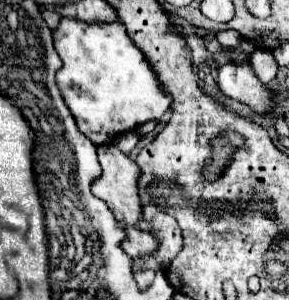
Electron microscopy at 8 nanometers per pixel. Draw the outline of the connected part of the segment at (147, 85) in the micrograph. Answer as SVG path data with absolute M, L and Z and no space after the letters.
M62 18L54 32L54 48L62 60L62 68L56 72L58 88L76 126L96 146L112 142L118 134L134 130L142 122L160 120L170 108L170 96L150 72L146 58L132 46L120 22L98 26Z

